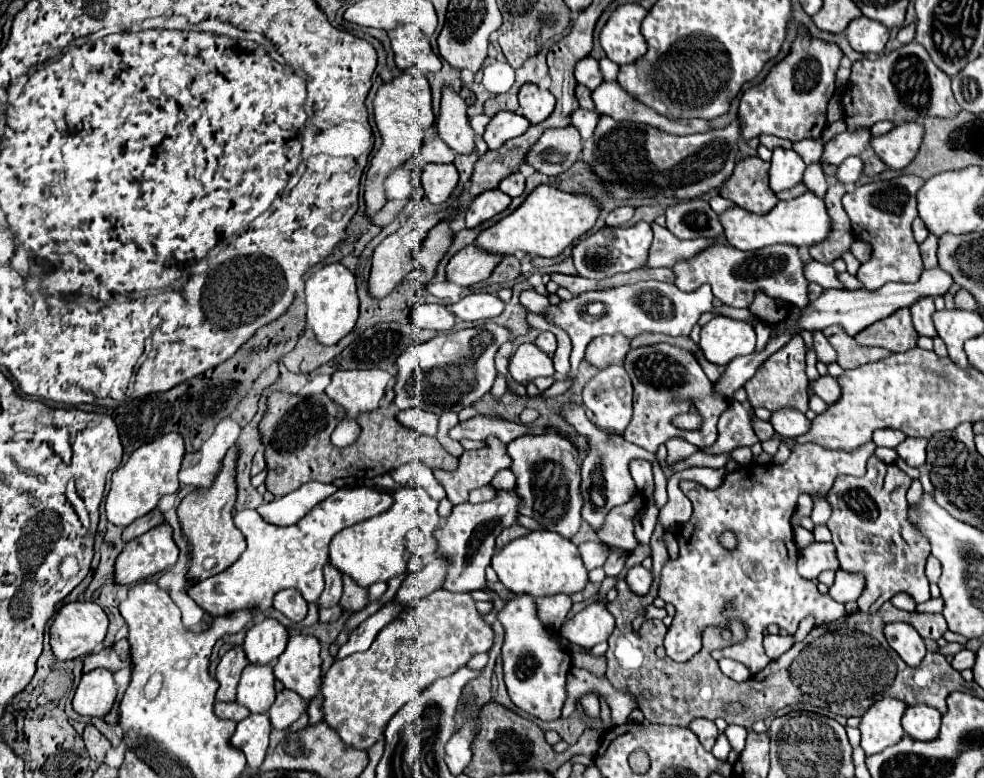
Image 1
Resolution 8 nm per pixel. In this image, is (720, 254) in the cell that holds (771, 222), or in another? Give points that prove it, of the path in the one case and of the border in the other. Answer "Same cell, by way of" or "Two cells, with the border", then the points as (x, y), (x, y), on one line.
Two cells, with the border (728, 244), (740, 251), (757, 251), (770, 245), (779, 244), (793, 245), (800, 249)

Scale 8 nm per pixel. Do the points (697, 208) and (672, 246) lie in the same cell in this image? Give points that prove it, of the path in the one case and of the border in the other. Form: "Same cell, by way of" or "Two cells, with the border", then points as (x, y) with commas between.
Two cells, with the border (666, 226), (666, 229), (672, 235), (683, 240), (697, 239), (698, 237), (719, 237), (723, 234)

